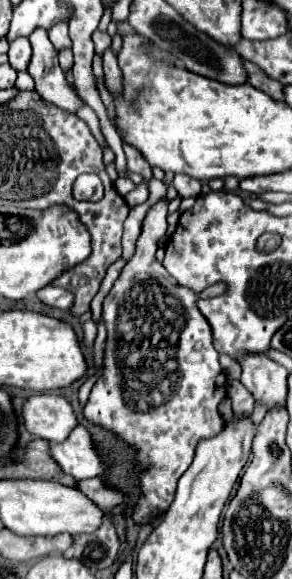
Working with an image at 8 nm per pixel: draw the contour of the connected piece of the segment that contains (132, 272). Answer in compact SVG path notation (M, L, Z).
M166 200L158 202L148 212L136 244L136 254L126 262L112 290L104 298L102 320L108 332L104 370L98 382L92 386L90 400L84 408L84 416L90 424L114 432L122 442L134 448L140 496L134 504L132 520L140 526L146 524L148 518L158 518L168 510L170 502L174 500L176 482L190 466L198 442L216 436L216 432L220 432L220 428L224 426L224 420L218 414L218 404L222 398L226 398L226 376L220 368L218 352L212 346L210 324L204 320L204 316L200 316L200 310L196 308L196 294L176 284L176 280L154 256L158 238L164 236L168 228L166 214Z

